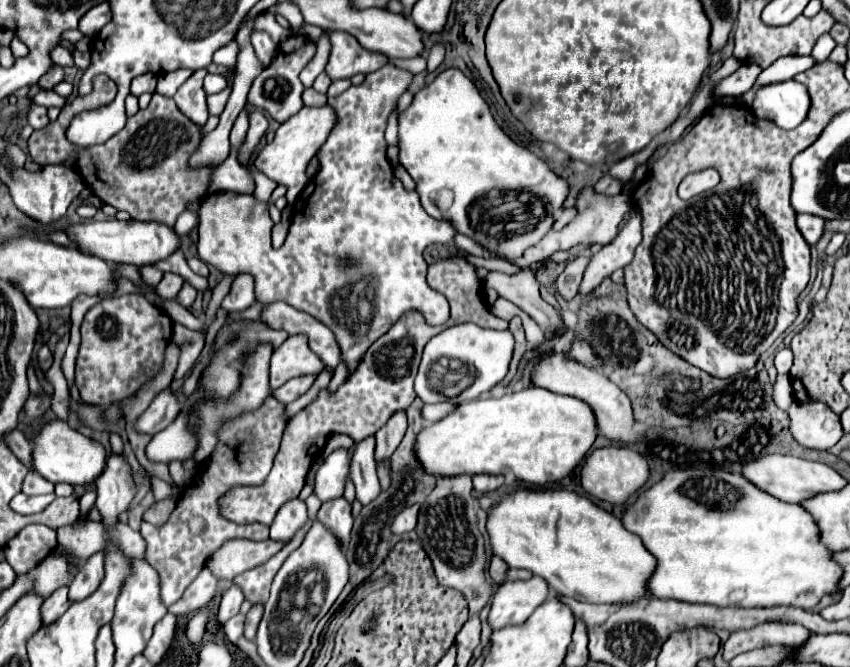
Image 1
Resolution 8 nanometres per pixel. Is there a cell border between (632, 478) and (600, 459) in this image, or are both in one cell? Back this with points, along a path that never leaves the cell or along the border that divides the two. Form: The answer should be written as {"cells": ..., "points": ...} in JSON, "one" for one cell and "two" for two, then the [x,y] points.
{"cells":"one","points":[[613,467]]}

